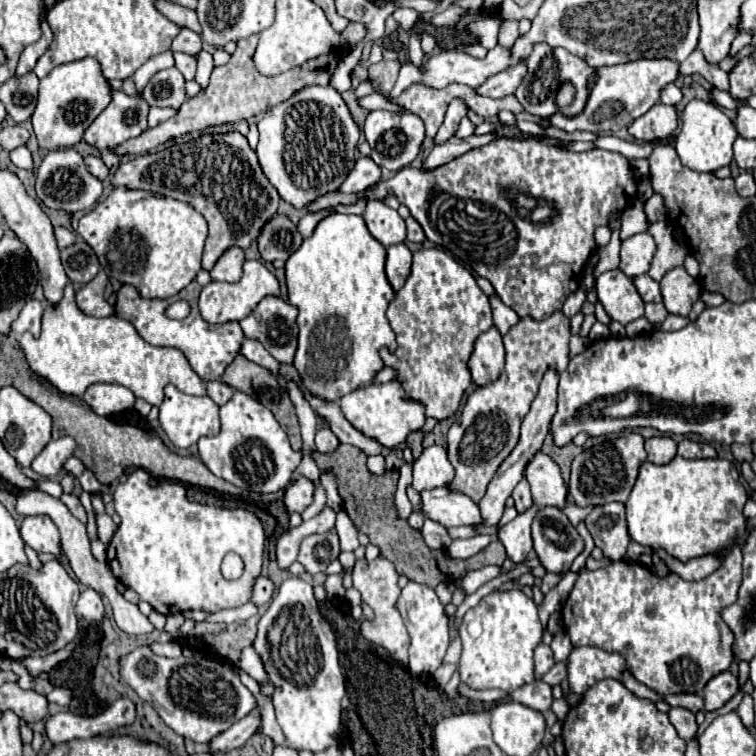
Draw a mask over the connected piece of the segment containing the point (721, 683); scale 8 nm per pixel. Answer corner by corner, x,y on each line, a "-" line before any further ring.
729,670
717,674
705,686
705,692
703,692
705,710
717,710
717,708
721,708
727,700
731,700
737,694
737,690
739,690
737,676
733,676

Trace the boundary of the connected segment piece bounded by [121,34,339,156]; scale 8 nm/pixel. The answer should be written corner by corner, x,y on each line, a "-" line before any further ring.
253,34
249,38
243,38
237,42
237,50
231,54
231,60
223,66
213,68
211,74
211,82
207,88
203,88
199,94
195,94
193,98
189,98
179,112
165,120
163,124
155,126
153,130
145,130
141,136
127,140
125,144
121,144
121,154
147,154
153,148
157,148
159,144
183,136
183,134
191,134
191,132
201,132
209,126
221,126
221,124
235,124
239,120
249,120
265,110
269,110
271,106
289,100
293,94
297,94
301,88
305,86
327,86
331,82
331,76
339,64
339,54
333,50
329,54
311,58
307,62
303,62
301,66
295,66
289,72
277,74
277,76
263,76
255,64
253,64
253,54
257,50
257,42
259,36

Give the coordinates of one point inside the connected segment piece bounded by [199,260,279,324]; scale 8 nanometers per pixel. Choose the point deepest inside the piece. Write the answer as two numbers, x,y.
219,302

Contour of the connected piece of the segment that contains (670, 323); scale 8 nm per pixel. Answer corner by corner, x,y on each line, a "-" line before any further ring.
669,314
669,316
667,316
667,320
665,320
661,326
657,326
657,328
665,328
665,330
679,330
679,328
683,328
683,326
687,326
687,324
689,324
689,318
687,318
687,316

